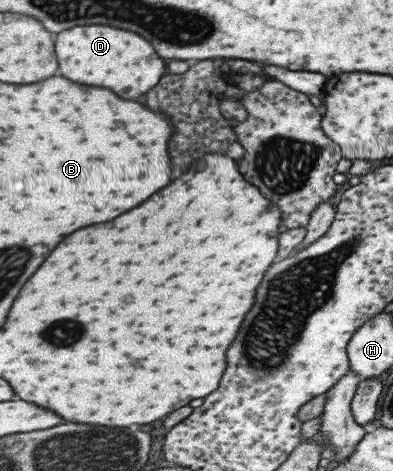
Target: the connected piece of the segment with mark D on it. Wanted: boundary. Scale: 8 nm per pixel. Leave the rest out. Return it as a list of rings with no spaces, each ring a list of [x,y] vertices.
[[[75,26],[71,30],[63,30],[57,34],[55,54],[61,76],[87,86],[109,88],[115,94],[123,94],[125,100],[149,92],[149,88],[153,88],[167,70],[165,62],[155,54],[153,46],[145,38],[113,26]]]

